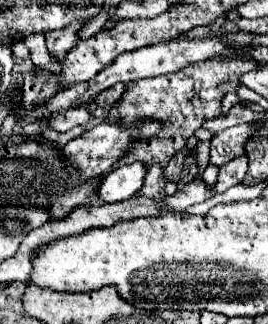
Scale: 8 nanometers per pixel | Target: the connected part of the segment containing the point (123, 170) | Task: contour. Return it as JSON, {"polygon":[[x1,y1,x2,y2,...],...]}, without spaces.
{"polygon":[[133,162,133,164,121,166,121,168,109,172,103,178,101,190,99,190,97,196,103,202,127,200,127,198,135,196,143,188,145,174,147,174,147,166,143,166,141,162]]}

